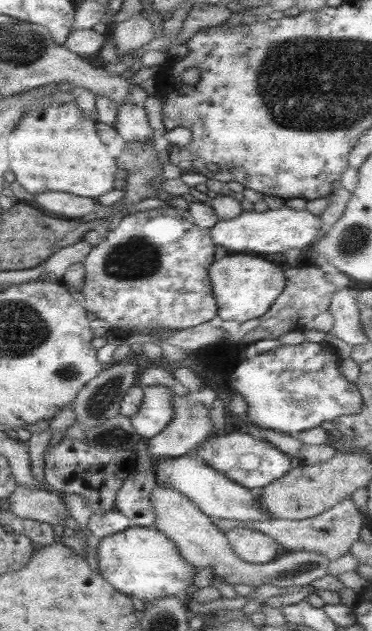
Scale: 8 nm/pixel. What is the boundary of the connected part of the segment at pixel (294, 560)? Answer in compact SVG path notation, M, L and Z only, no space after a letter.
M154 485L150 495L152 506L152 527L166 536L178 555L192 565L196 570L210 569L213 579L222 579L228 585L247 585L253 588L258 585L274 585L274 587L288 587L289 585L307 585L312 580L325 575L329 561L323 555L309 551L280 552L276 558L268 563L248 563L238 559L238 556L228 546L225 533L218 531L208 517L190 503L182 493L166 487Z

